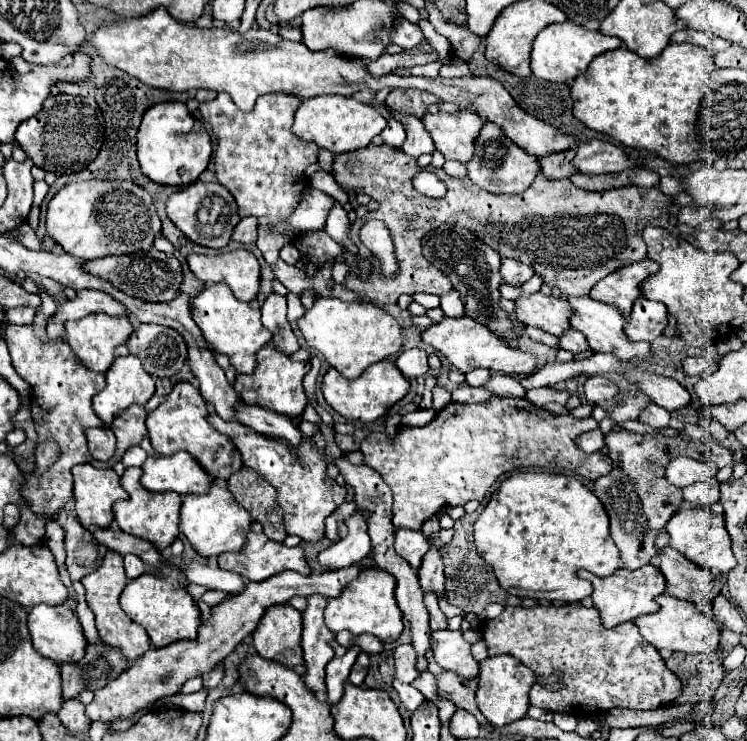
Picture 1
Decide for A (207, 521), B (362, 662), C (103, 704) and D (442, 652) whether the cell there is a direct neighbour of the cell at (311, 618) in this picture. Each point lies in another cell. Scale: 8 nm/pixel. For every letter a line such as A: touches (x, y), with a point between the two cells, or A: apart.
A: apart
B: apart
C: touches (317, 594)
D: apart

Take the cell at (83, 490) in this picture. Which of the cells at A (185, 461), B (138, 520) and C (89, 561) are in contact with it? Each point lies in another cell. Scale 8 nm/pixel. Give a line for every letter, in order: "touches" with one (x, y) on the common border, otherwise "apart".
A: apart
B: touches (120, 500)
C: touches (83, 525)

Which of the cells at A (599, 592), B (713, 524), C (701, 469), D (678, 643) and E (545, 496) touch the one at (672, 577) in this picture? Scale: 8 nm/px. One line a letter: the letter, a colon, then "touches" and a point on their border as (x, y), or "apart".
A: touches (663, 576)
B: touches (686, 558)
C: apart
D: touches (679, 597)
E: apart

